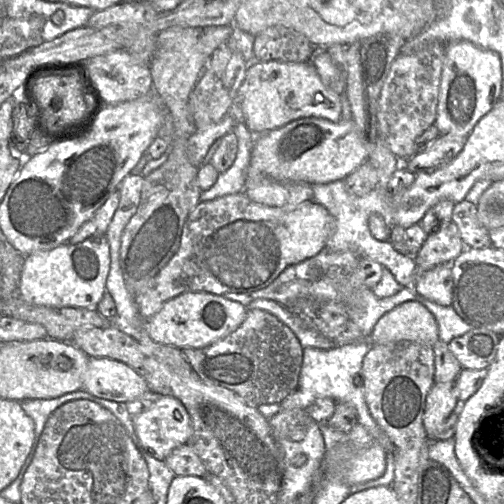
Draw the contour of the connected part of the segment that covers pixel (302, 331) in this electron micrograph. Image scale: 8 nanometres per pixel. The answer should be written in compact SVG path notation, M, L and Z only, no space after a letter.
M256 299L254 301L252 301L248 306L246 306L248 309L259 309L259 310L263 310L265 312L268 312L269 314L273 315L274 317L276 317L279 321L281 321L285 326L287 326L292 332L293 334L296 336L296 338L298 339L298 341L300 342L301 346L303 348L307 348L307 347L313 347L313 348L318 348L318 349L332 349L335 347L343 347L343 346L347 346L347 345L342 345L342 346L336 346L333 342L331 342L329 339L327 339L326 337L322 336L320 333L318 333L317 331L307 327L306 325L304 325L302 323L302 321L296 317L294 314L292 314L286 307L282 306L281 304L279 304L276 301L273 300L268 300L268 299Z

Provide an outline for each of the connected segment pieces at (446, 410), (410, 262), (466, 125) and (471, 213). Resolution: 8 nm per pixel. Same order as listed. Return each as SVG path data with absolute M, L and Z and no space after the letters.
M455 381L434 383L430 389L423 414L423 425L428 442L436 441L439 428L457 404Z
M337 180L323 184L311 185L313 201L323 206L334 218L334 230L326 242L328 251L349 252L362 258L368 258L383 266L381 280L372 289L378 298L386 298L395 295L402 287L414 287L417 277L417 265L414 257L398 252L389 240L382 241L375 238L368 226L368 218L371 214L379 214L386 225L393 224L391 209L391 194L388 189L375 189L363 196L350 193L344 180Z
M467 40L450 43L445 49L434 123L440 135L468 136L496 104L502 89L502 79L501 58L497 52L484 49Z
M468 200L456 203L451 221L457 226L467 248L481 249L491 246L490 231L477 216L477 205Z

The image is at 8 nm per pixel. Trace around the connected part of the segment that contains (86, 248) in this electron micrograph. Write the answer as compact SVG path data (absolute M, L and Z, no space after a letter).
M105 234L89 237L78 244L64 243L24 257L19 293L25 302L35 306L96 310L106 292L109 266L109 243Z

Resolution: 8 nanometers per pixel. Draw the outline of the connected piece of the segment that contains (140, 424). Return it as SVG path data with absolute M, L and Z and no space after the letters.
M154 396L151 407L133 416L132 422L142 448L160 461L164 461L175 448L187 444L192 434L192 422L186 408L172 396Z

